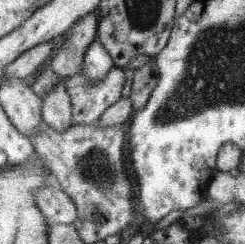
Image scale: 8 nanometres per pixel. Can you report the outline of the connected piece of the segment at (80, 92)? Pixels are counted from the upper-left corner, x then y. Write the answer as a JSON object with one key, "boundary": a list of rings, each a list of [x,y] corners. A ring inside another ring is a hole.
{"boundary":[[[112,68],[102,81],[90,81],[82,74],[76,74],[64,80],[72,103],[72,124],[94,124],[102,113],[122,98],[124,90],[124,70]]]}

